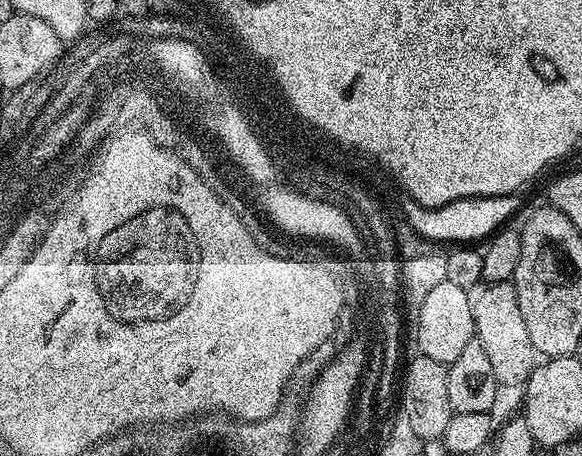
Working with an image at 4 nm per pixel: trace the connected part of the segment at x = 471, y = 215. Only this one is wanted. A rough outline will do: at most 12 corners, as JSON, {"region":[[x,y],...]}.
{"region":[[408,194],[400,216],[434,243],[484,240],[520,205],[518,194],[427,208]]}

